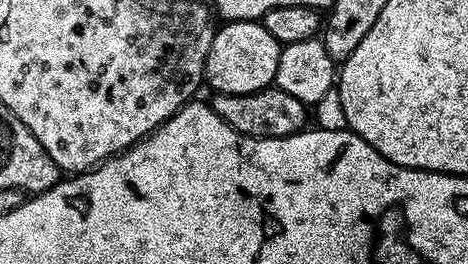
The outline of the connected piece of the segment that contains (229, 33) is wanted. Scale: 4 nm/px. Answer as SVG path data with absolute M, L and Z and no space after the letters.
M240 19L223 22L214 32L212 49L208 49L205 82L211 83L219 95L263 91L274 82L282 48L283 44L278 43L272 33L268 33L261 21Z

